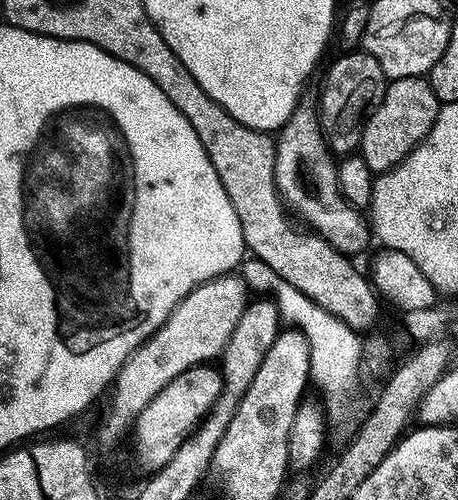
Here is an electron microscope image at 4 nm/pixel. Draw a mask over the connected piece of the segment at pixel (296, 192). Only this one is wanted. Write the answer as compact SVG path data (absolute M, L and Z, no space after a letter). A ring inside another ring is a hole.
M316 95L302 96L295 114L291 114L279 133L275 162L277 190L294 217L302 216L310 224L306 225L316 235L323 237L336 252L357 258L371 241L371 228L366 217L352 204L348 204L341 192L339 164L331 151L330 141L325 141L327 129L321 123L318 104Z

